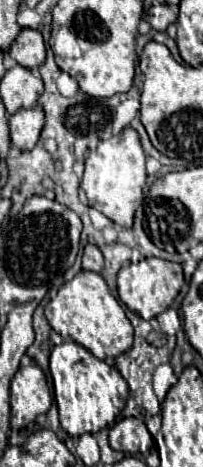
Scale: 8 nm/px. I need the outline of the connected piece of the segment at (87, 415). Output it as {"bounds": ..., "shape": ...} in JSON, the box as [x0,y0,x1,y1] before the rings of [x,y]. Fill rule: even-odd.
{"bounds":[49,341,129,437],"shape":[[[75,341],[61,343],[51,351],[49,369],[53,377],[55,401],[59,407],[59,421],[71,437],[83,433],[95,435],[101,429],[111,427],[129,399],[129,387],[127,381],[123,381],[121,373],[115,367],[109,367],[105,361],[91,355]]]}

